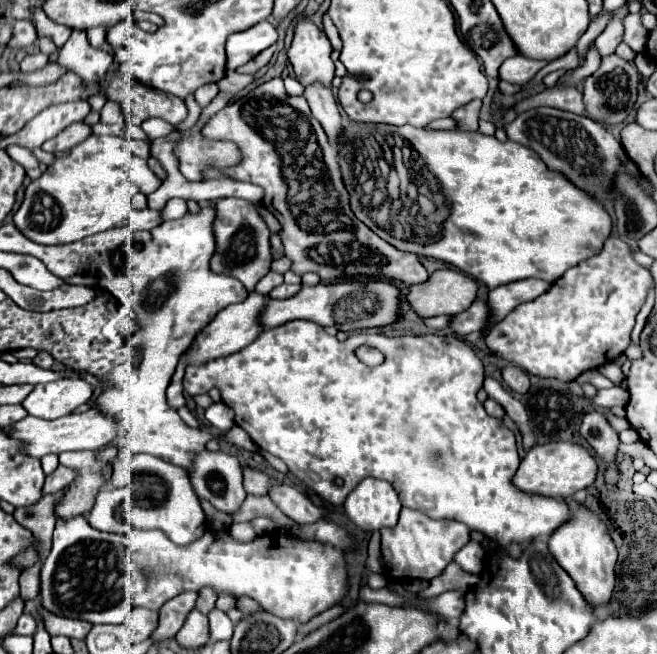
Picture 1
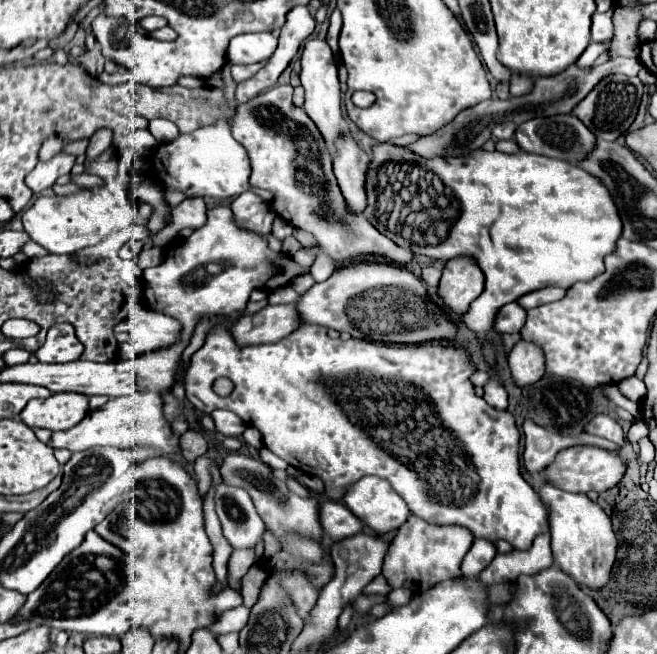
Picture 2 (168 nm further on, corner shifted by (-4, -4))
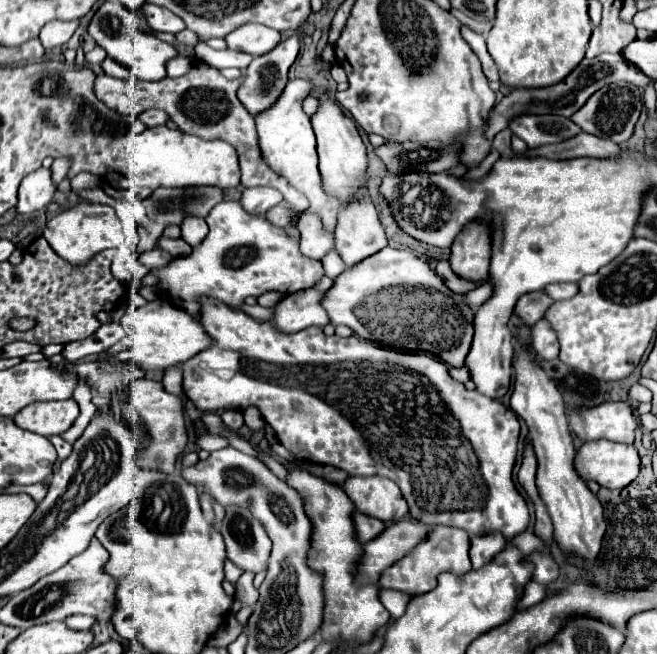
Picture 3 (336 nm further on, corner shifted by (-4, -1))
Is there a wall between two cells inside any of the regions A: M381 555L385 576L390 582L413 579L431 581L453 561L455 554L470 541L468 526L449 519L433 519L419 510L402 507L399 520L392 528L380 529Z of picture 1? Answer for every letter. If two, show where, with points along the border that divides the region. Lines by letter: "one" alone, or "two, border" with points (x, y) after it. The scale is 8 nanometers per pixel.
A: one

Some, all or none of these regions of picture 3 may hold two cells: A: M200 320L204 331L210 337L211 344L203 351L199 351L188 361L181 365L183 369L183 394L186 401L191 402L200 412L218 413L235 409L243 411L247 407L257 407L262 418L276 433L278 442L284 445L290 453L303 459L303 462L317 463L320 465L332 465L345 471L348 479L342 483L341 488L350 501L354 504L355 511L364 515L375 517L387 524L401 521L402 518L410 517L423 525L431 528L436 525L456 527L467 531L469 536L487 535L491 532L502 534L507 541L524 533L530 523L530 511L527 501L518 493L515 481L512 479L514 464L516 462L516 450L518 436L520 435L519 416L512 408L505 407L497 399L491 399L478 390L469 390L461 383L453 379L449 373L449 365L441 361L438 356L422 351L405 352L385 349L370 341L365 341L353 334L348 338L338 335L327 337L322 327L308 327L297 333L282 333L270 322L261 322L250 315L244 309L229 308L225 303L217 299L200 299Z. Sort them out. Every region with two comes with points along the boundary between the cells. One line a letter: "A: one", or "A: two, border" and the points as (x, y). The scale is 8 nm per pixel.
A: two, border (349, 476), (378, 475), (389, 478), (397, 486), (405, 499), (408, 516)

